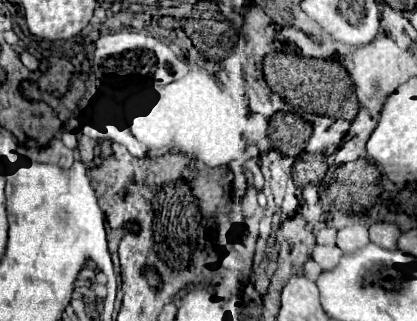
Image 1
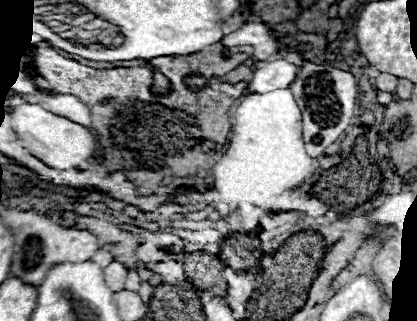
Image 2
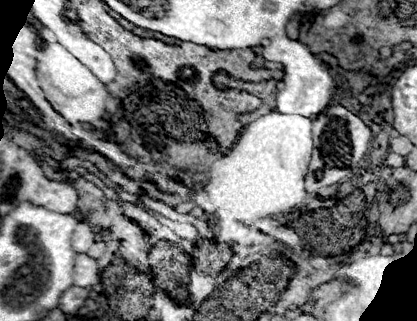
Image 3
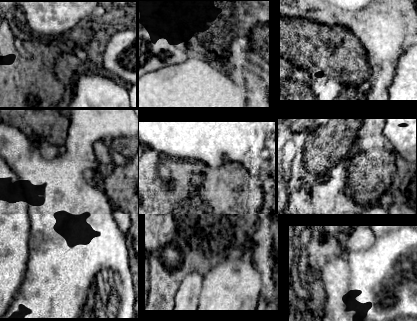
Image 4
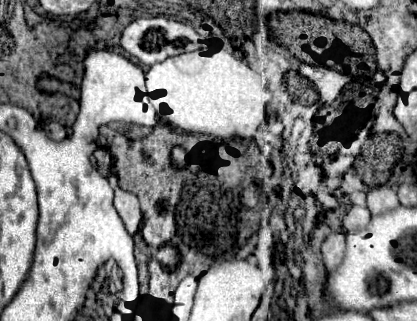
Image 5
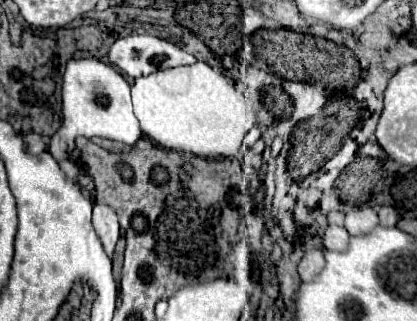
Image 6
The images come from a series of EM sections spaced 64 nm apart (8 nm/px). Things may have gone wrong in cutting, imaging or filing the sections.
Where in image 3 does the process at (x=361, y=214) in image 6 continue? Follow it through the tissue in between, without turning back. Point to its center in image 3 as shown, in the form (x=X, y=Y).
(x=85, y=274)

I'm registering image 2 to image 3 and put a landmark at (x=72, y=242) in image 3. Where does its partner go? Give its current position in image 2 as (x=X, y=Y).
(x=108, y=283)

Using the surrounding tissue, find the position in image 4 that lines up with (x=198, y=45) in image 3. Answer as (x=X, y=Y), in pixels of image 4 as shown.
(x=122, y=220)

